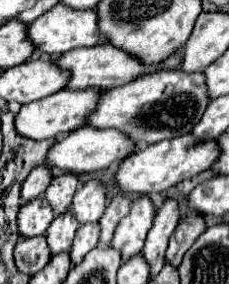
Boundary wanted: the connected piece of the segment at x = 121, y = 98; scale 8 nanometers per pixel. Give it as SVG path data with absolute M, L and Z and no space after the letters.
M181 69L155 71L143 75L133 83L115 87L101 95L101 101L89 117L89 125L97 129L119 129L127 133L135 143L157 143L177 135L185 135L201 121L209 95L205 91L205 75L185 75Z

